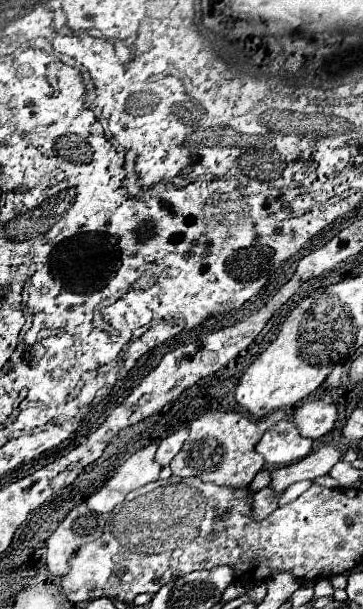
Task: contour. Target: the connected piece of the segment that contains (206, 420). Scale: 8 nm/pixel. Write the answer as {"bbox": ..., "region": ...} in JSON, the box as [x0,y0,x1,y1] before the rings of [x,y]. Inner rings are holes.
{"bbox":[170,411,286,487],"region":[[[210,411],[202,413],[190,423],[190,437],[186,439],[182,451],[172,459],[170,469],[178,477],[198,477],[202,481],[212,481],[216,485],[246,487],[252,483],[254,475],[264,469],[264,457],[254,451],[256,443],[276,423],[286,417],[284,411],[274,411],[266,419],[250,421],[240,413],[232,411]]]}

